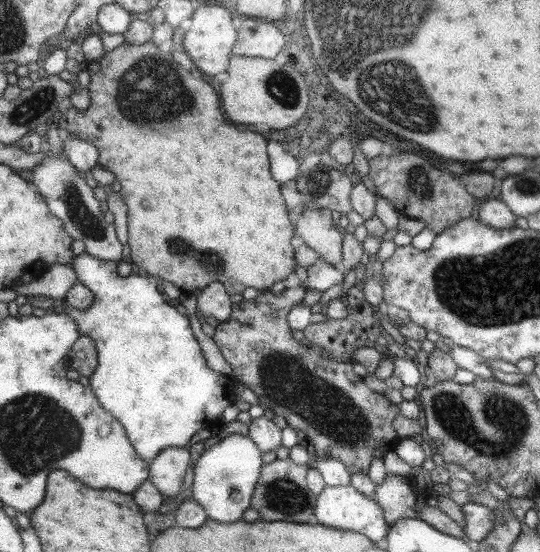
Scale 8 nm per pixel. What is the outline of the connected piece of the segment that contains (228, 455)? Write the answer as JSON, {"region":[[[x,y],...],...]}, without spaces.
{"region":[[[233,433],[219,443],[205,448],[195,464],[195,480],[191,498],[195,499],[208,518],[221,524],[231,524],[243,518],[243,512],[251,506],[255,485],[261,478],[263,450],[248,435]]]}

